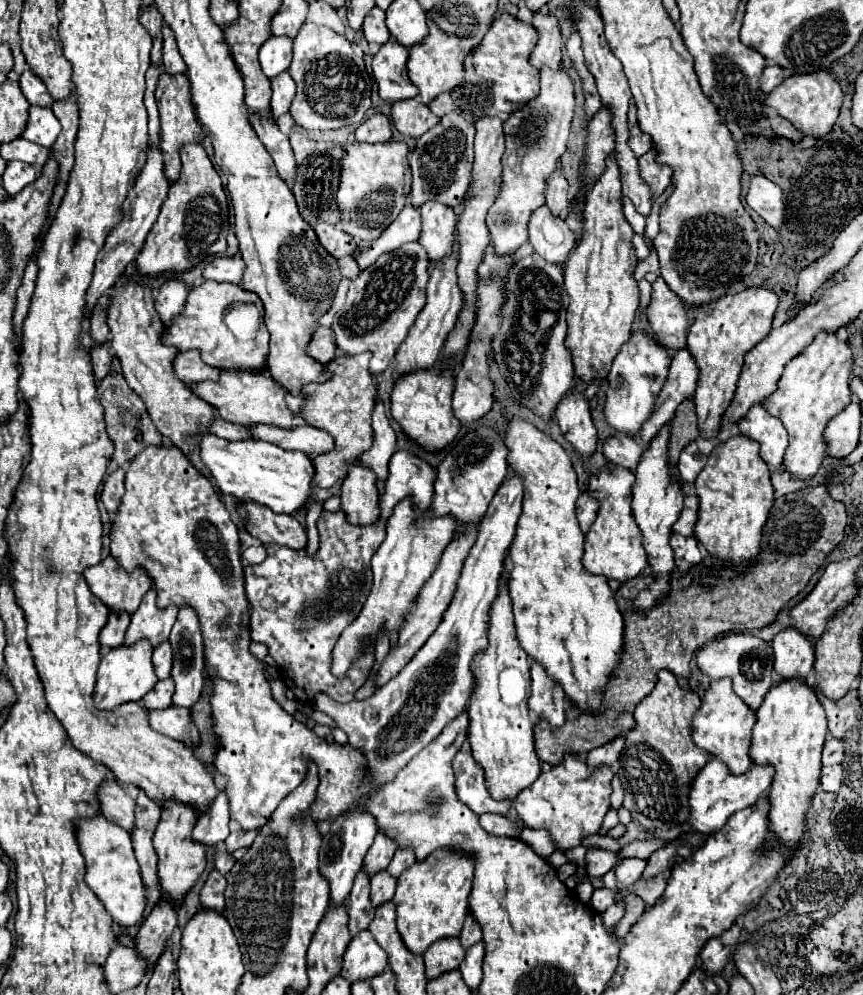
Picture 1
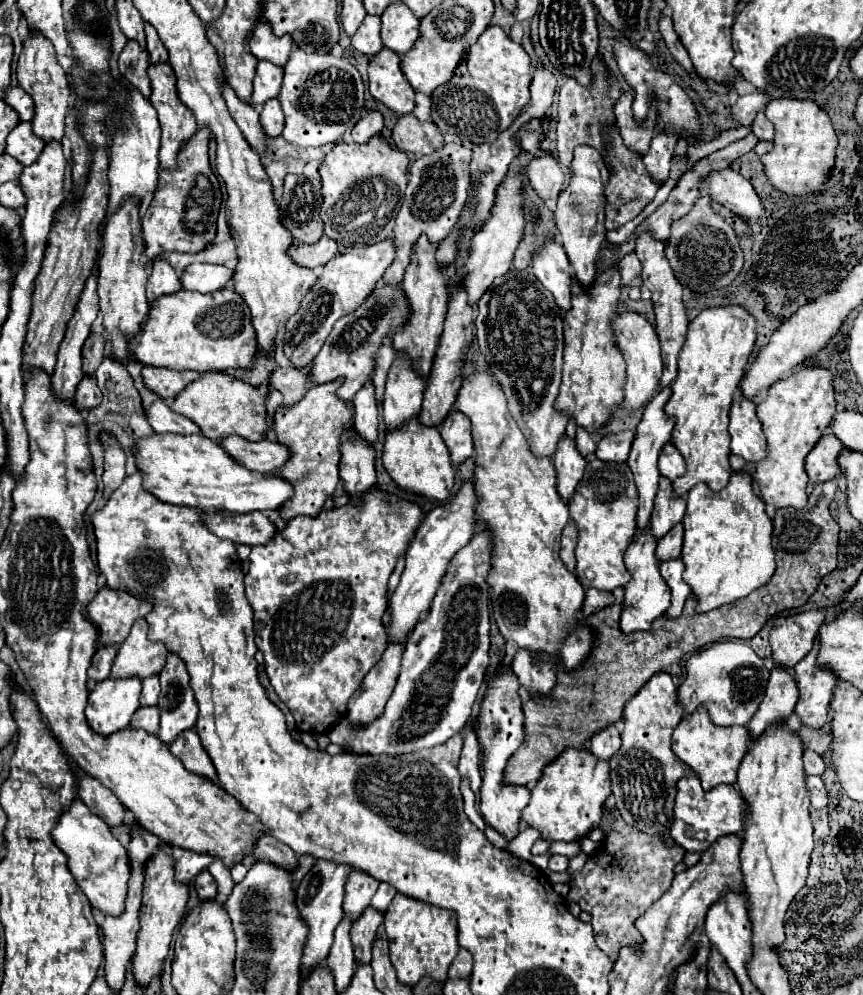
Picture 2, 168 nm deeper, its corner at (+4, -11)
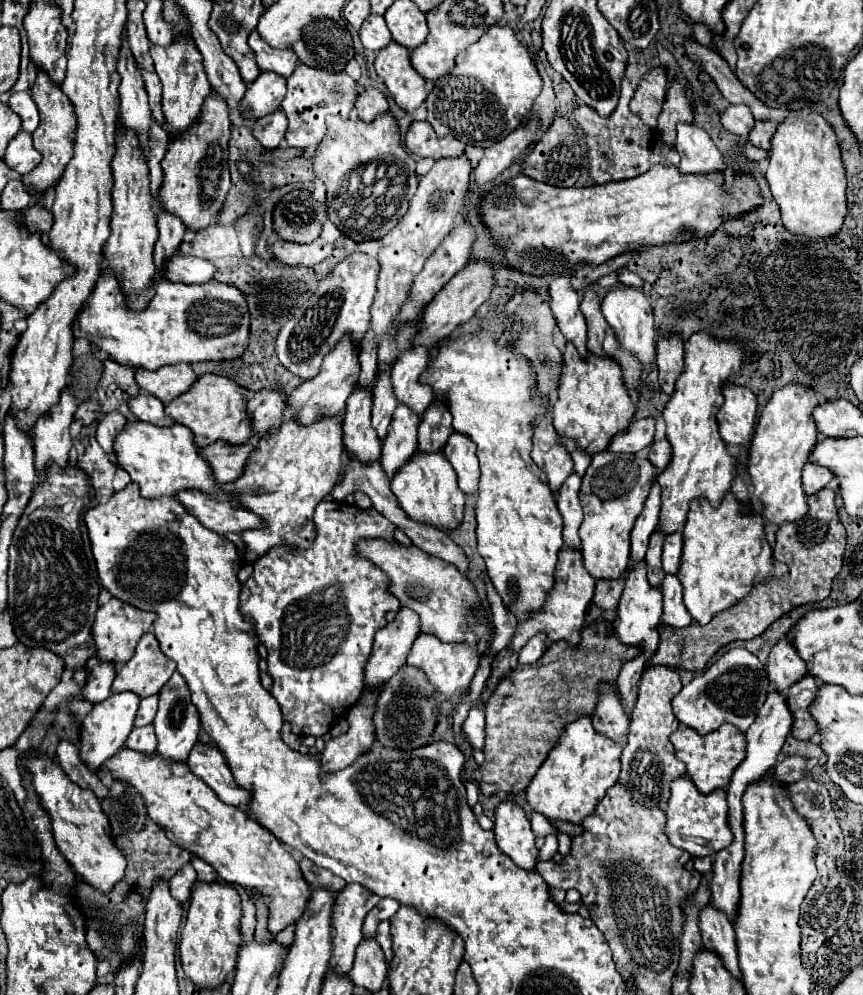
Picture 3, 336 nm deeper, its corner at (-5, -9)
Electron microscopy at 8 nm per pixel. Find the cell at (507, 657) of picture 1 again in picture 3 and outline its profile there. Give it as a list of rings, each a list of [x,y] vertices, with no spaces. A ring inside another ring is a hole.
[[[505,800],[495,808],[495,840],[515,864],[535,868],[535,834],[521,804]]]

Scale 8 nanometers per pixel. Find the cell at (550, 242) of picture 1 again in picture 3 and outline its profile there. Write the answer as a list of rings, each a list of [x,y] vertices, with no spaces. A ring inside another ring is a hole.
[[[571,274],[555,276],[549,282],[549,296],[551,296],[551,310],[557,318],[557,324],[567,340],[571,340],[579,354],[587,354],[587,322],[583,312],[579,310],[579,294],[571,288]]]

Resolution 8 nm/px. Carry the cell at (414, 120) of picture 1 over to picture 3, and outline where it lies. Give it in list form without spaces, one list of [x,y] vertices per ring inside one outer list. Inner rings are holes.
[[[411,122],[407,136],[405,136],[405,146],[423,158],[449,158],[449,156],[459,156],[463,154],[465,144],[459,142],[453,136],[435,136],[433,126],[429,122]]]

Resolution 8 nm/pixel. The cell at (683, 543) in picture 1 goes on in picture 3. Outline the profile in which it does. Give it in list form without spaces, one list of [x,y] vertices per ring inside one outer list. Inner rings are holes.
[[[667,574],[663,584],[661,584],[661,592],[663,592],[663,618],[661,618],[661,624],[667,624],[671,628],[689,626],[693,622],[693,618],[689,616],[689,610],[683,604],[679,576]]]

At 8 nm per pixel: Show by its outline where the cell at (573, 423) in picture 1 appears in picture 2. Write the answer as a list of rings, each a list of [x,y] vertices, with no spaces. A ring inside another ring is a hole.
[[[564,436],[554,454],[556,490],[564,502],[568,502],[568,498],[574,494],[574,488],[584,474],[584,466],[586,466],[586,458],[576,450],[574,440]]]

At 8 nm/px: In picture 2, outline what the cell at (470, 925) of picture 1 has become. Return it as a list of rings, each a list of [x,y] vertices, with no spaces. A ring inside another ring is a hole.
[[[460,950],[456,960],[452,962],[450,970],[448,970],[448,978],[468,978],[472,970],[472,956],[466,954],[466,950]]]

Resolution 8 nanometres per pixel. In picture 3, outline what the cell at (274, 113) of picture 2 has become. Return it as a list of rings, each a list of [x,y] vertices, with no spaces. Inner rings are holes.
[[[281,108],[277,112],[271,112],[271,116],[263,116],[261,120],[255,120],[251,124],[255,138],[265,146],[265,148],[279,148],[283,144],[283,136],[287,132],[287,120]]]

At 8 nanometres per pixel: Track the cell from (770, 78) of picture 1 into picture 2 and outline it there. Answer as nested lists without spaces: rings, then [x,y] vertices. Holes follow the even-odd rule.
[[[752,92],[748,96],[740,96],[736,100],[736,104],[732,106],[732,118],[740,126],[752,126],[756,112],[760,108],[764,108],[766,104],[768,104],[768,98],[764,98],[764,94],[760,94],[760,92]]]

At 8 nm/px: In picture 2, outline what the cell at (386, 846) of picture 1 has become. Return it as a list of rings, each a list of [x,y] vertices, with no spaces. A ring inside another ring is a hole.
[[[350,872],[346,886],[344,886],[346,894],[344,894],[344,914],[356,922],[362,912],[370,906],[372,896],[378,890],[378,882],[374,878],[368,878],[368,874],[360,874],[360,872]]]

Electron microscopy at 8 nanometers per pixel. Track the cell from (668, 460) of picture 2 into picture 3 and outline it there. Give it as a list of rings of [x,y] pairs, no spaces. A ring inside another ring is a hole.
[[[659,440],[659,442],[653,442],[647,450],[647,458],[651,460],[651,464],[663,472],[663,468],[669,464],[669,458],[671,458],[671,444],[669,440]]]

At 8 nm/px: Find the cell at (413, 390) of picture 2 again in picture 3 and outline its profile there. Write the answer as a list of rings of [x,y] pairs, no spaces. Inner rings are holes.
[[[399,404],[393,412],[387,438],[383,442],[381,466],[389,478],[413,456],[417,450],[417,426],[421,418],[405,404]]]

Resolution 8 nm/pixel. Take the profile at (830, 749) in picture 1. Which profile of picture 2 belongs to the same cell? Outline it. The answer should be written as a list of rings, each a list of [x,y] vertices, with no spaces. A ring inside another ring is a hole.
[[[804,750],[802,756],[804,756],[804,772],[806,774],[822,774],[824,772],[824,762],[816,752]]]

